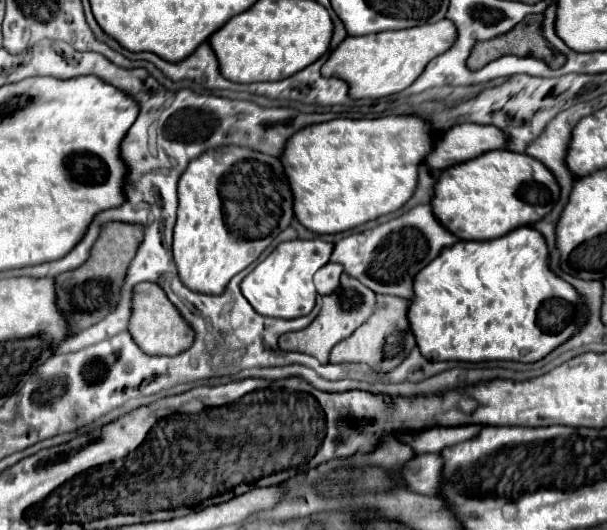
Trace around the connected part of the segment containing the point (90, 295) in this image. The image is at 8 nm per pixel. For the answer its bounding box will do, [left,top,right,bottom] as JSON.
[55,223,143,335]

